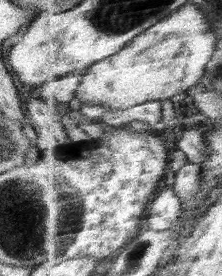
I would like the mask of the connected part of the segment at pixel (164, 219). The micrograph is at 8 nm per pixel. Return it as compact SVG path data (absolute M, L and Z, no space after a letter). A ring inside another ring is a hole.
M173 186L165 187L151 205L148 222L151 230L168 230L182 219L185 212L184 202Z

